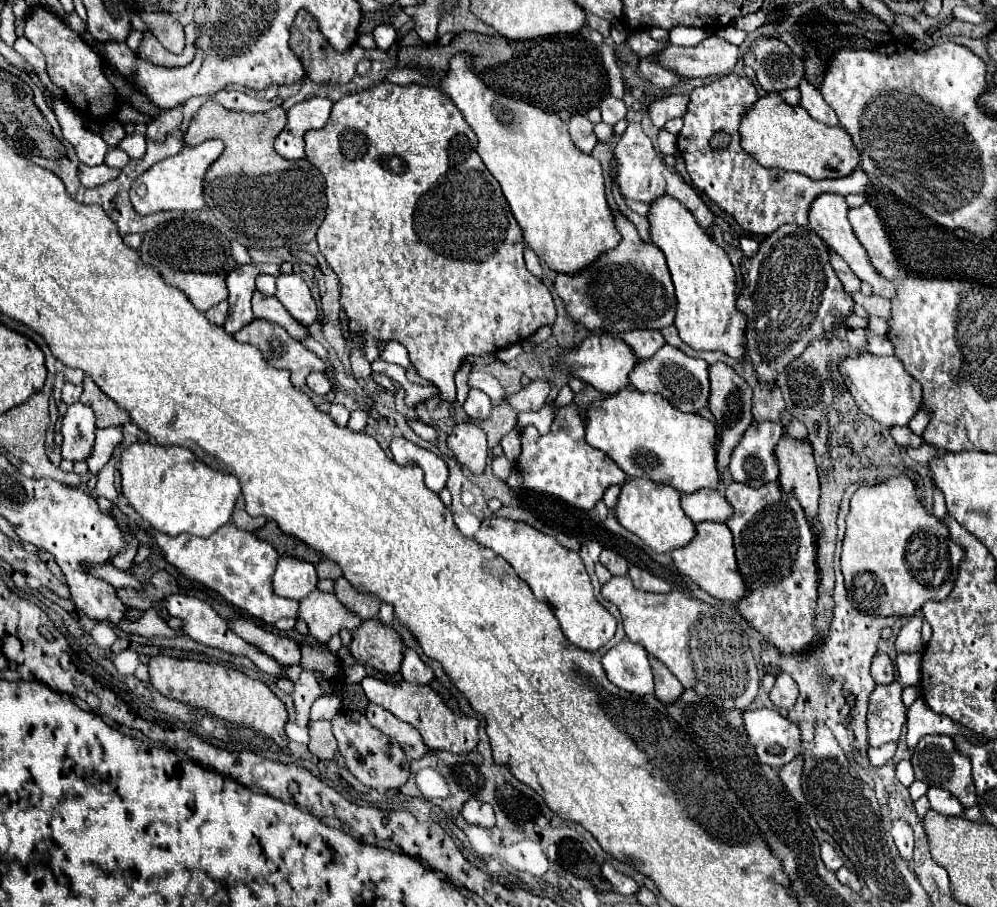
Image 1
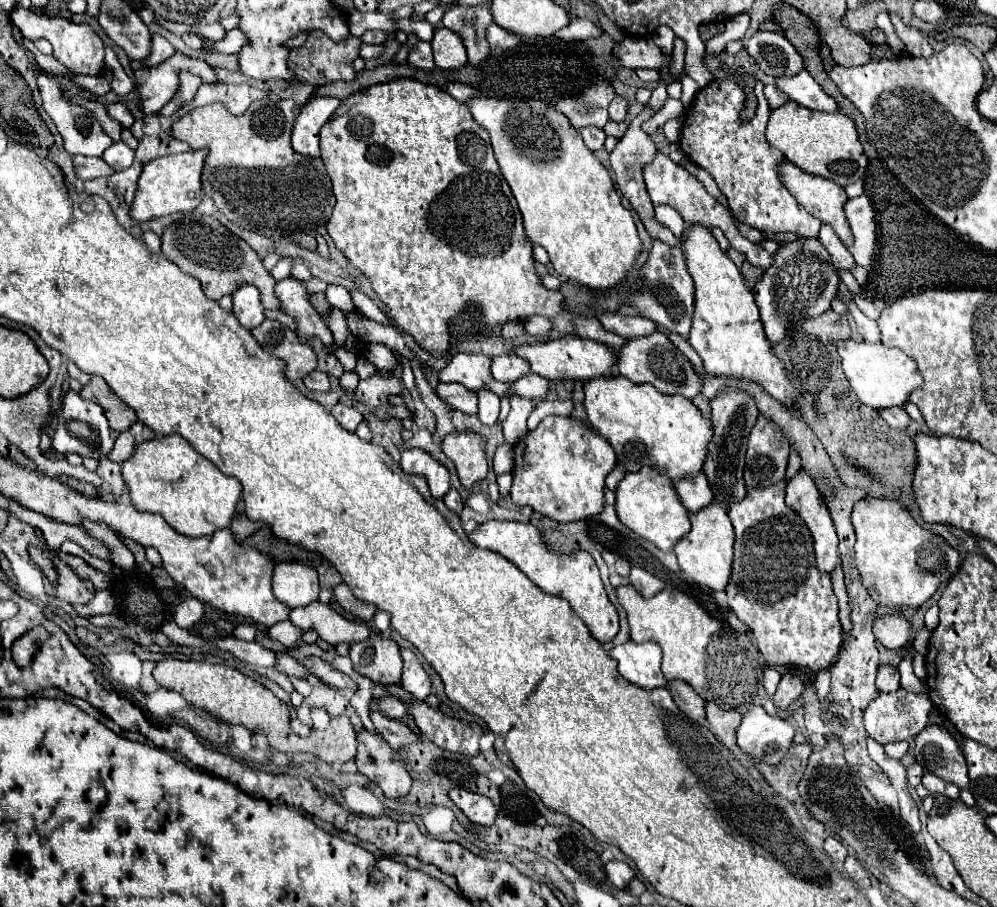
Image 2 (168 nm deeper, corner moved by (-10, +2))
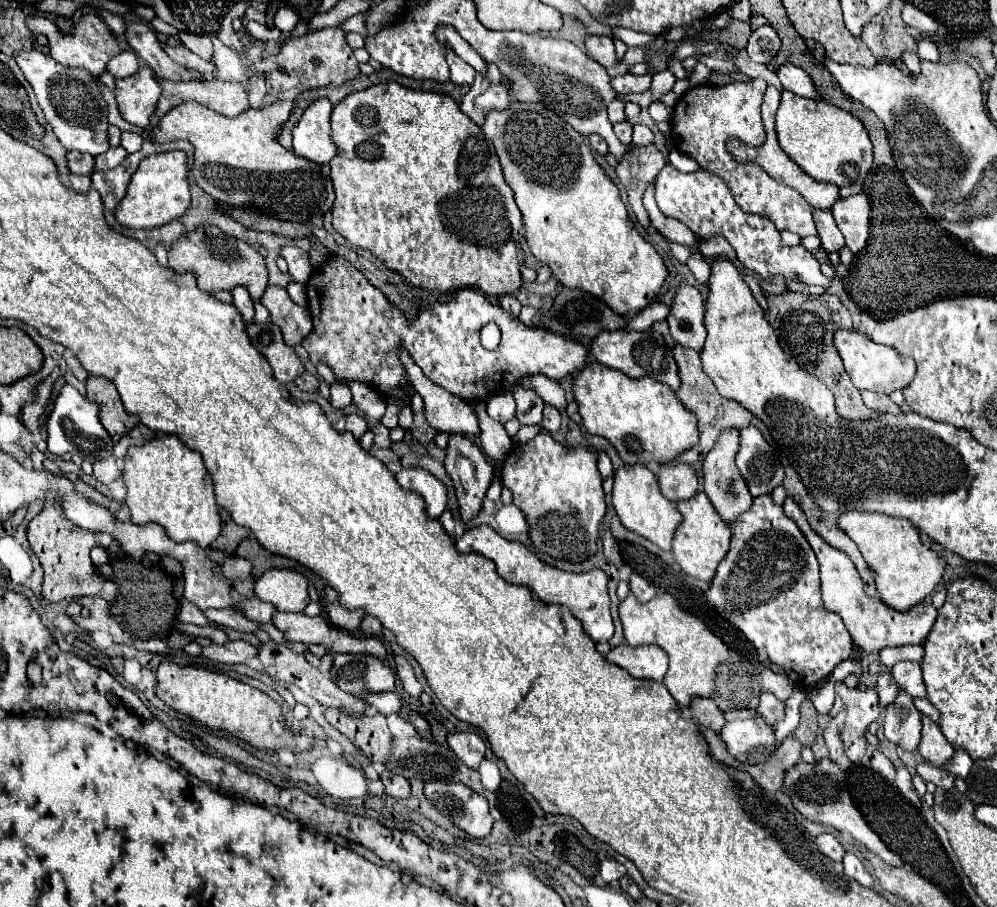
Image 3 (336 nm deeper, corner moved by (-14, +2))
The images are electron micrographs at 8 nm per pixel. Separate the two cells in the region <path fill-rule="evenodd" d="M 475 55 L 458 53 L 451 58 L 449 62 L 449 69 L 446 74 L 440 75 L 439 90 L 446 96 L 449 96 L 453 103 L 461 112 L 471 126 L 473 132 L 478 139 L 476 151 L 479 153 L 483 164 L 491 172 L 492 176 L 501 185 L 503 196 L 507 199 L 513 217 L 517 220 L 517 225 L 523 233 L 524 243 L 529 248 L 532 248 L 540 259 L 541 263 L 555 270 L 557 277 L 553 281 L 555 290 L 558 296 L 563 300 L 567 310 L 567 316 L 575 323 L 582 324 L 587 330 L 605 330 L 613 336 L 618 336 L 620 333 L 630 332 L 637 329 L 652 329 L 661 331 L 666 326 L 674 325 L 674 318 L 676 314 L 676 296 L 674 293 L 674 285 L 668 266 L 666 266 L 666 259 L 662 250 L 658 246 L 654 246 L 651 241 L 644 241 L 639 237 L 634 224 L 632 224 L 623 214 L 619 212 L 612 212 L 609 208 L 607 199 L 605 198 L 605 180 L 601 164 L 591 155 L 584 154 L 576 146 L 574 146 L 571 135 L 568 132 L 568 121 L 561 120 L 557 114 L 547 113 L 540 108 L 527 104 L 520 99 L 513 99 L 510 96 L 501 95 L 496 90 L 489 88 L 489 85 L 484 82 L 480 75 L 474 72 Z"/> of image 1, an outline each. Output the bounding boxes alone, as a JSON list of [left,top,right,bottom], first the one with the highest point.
[[439,53,621,274],[553,212,676,336]]

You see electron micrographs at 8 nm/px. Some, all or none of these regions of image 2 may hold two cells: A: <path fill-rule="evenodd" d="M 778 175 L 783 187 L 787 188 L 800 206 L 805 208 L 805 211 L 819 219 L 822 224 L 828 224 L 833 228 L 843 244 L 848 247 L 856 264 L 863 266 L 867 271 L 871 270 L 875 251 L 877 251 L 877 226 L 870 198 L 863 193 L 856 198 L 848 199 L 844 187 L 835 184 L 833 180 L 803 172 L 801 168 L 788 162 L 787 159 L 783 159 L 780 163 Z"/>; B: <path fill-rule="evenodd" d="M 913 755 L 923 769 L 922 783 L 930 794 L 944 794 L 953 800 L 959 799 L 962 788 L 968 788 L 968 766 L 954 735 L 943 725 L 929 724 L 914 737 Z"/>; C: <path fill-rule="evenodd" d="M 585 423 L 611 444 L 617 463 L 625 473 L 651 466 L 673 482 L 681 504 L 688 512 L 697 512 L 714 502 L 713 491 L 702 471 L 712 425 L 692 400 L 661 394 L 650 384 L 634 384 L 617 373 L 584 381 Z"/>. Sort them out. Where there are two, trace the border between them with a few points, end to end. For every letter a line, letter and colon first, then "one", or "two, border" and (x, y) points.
A: two, border (847, 198), (842, 206), (843, 215), (851, 234), (851, 243), (847, 246)
B: two, border (924, 773), (934, 773), (944, 780), (951, 781), (960, 789)
C: two, border (701, 471), (686, 476), (671, 480)

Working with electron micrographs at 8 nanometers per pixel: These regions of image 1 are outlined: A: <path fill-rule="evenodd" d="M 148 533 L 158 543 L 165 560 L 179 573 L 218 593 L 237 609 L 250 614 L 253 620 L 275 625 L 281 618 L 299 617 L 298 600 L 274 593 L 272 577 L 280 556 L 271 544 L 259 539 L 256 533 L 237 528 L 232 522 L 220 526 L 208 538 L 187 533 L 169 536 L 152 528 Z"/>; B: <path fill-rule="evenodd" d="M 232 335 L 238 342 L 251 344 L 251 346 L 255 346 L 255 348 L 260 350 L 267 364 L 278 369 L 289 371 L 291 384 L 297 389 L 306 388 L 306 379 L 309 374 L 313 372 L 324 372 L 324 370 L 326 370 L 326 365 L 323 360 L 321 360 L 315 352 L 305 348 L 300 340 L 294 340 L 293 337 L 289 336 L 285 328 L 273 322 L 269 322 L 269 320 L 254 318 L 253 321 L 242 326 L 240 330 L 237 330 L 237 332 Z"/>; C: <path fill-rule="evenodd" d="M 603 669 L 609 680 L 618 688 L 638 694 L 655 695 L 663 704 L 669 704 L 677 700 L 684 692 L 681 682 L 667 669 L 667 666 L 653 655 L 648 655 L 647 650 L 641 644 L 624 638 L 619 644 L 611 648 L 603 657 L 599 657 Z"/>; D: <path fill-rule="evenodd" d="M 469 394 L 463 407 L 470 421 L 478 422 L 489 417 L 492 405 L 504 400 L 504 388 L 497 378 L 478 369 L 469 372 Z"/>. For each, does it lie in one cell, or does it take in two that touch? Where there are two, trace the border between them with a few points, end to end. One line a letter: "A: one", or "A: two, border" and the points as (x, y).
A: one
B: one
C: two, border (648, 655), (647, 658), (653, 674), (654, 694)
D: two, border (470, 389), (478, 388), (484, 391), (490, 397), (492, 404)

